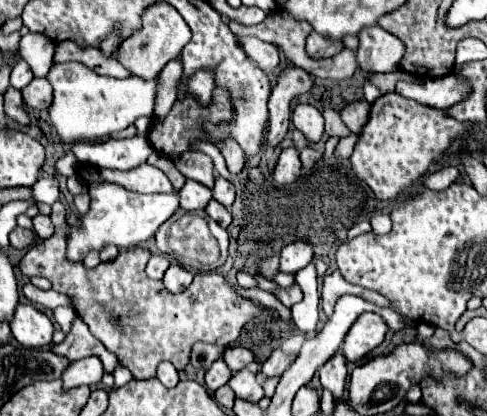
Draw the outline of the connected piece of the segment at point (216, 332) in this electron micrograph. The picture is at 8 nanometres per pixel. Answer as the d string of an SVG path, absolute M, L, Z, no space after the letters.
M57 200L51 208L55 234L29 248L19 264L21 272L25 276L45 276L51 280L55 292L69 296L77 316L81 316L93 336L99 338L137 380L153 378L157 364L163 360L183 370L191 346L199 340L229 346L239 338L245 322L261 312L251 300L235 296L227 280L215 272L197 274L187 290L171 294L161 280L151 280L145 274L145 264L151 254L141 246L121 248L113 262L101 262L95 268L85 268L83 262L71 262L67 258L69 224L65 220L65 206Z

